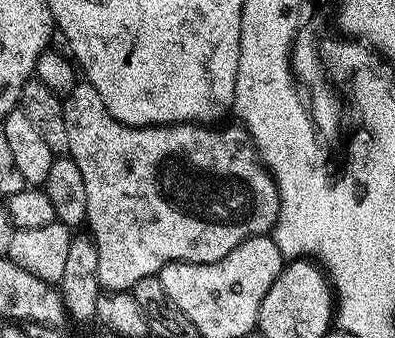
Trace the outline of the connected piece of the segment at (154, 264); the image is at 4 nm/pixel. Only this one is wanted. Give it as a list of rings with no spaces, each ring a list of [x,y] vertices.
[[[79,81],[72,89],[72,93],[68,93],[62,99],[64,111],[65,131],[68,133],[68,149],[69,158],[76,161],[76,166],[80,168],[80,174],[84,177],[84,189],[88,192],[88,213],[86,214],[86,223],[90,227],[90,235],[94,238],[94,271],[98,274],[96,280],[99,288],[105,289],[107,292],[130,291],[136,281],[140,281],[140,277],[148,277],[149,275],[157,275],[164,265],[169,263],[211,263],[212,261],[220,261],[220,257],[228,257],[228,253],[232,253],[232,249],[236,249],[236,245],[240,245],[245,239],[252,235],[270,235],[274,230],[274,222],[278,219],[278,186],[274,183],[274,178],[270,172],[262,166],[258,152],[254,150],[254,142],[250,140],[250,134],[246,132],[245,127],[241,125],[233,125],[234,127],[226,127],[223,131],[217,131],[219,128],[214,125],[199,125],[197,123],[176,123],[173,127],[129,127],[120,121],[116,121],[116,117],[112,117],[112,113],[108,113],[108,109],[104,109],[104,101],[100,101],[100,93],[96,93],[96,89],[91,83]]]

